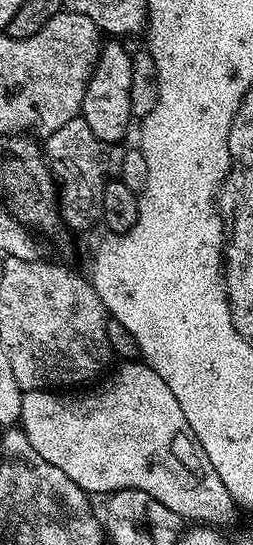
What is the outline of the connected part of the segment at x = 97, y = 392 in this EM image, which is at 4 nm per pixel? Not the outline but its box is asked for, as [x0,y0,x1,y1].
[20,361,236,525]

